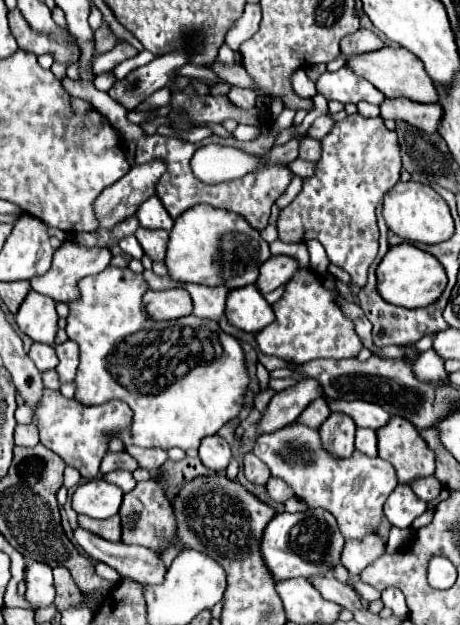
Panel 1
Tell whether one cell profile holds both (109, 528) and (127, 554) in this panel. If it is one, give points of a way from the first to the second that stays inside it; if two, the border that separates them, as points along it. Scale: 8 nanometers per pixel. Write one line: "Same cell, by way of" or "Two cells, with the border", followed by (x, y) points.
Two cells, with the border (80, 526), (108, 541), (121, 542)

